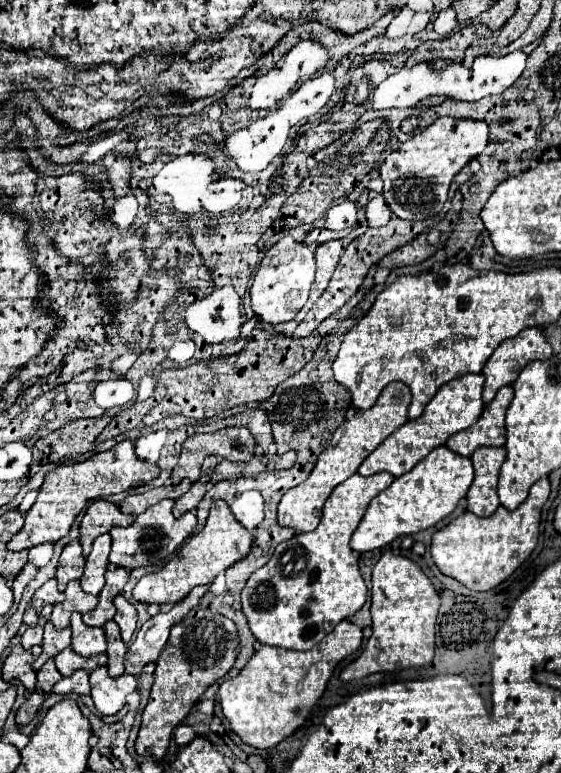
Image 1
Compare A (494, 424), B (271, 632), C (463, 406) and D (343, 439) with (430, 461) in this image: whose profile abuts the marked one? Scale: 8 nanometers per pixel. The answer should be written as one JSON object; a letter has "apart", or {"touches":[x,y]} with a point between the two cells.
{"A":{"touches":[456,452]},"B":{"touches":[362,516]},"C":{"touches":[420,460]},"D":"apart"}

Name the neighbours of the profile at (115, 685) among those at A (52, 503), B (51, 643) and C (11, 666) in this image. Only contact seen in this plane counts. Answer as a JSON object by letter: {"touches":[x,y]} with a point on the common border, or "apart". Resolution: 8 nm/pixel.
{"A":"apart","B":"apart","C":"apart"}

